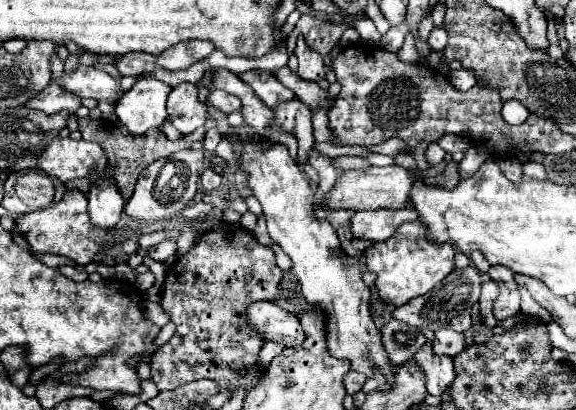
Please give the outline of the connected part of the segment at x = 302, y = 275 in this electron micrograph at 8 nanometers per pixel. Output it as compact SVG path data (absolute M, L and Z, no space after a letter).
M260 141L256 143L238 143L240 151L240 167L250 173L250 189L254 197L260 201L268 233L274 243L282 247L282 251L294 263L294 275L302 287L302 295L310 307L316 307L324 313L324 329L328 351L336 359L348 359L350 369L364 373L366 377L374 375L374 369L386 377L386 383L380 391L390 391L396 385L398 367L388 359L380 329L374 325L370 315L370 289L362 281L360 267L348 265L340 257L340 239L334 227L328 221L320 221L314 215L314 193L318 185L294 163L284 145L272 145L268 153L260 149Z

